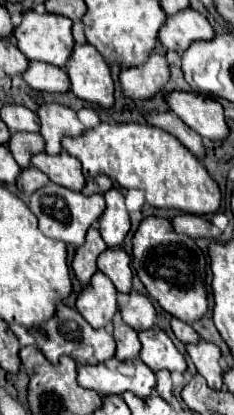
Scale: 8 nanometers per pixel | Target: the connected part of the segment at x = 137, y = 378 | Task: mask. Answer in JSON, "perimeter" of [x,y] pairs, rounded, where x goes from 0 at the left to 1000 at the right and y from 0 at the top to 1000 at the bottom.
{"perimeter":[[[483,860],[432,880],[346,880],[329,889],[329,923],[346,933],[415,942],[423,952],[509,952],[560,942],[620,961],[662,937],[671,913],[662,899],[620,884],[620,875],[603,875],[603,865],[509,870]]]}

